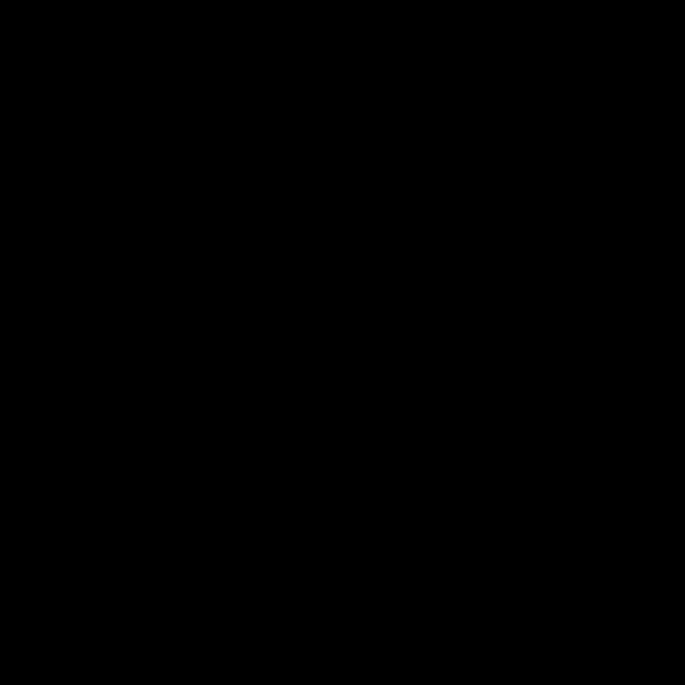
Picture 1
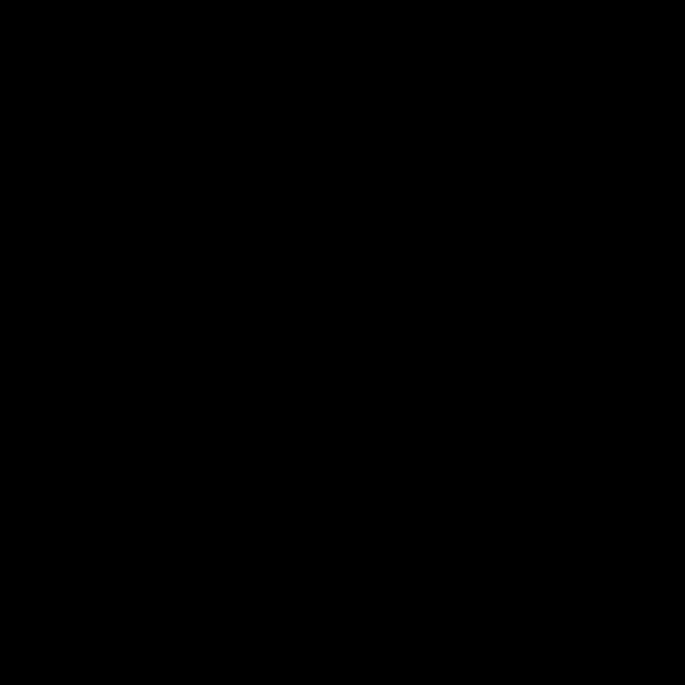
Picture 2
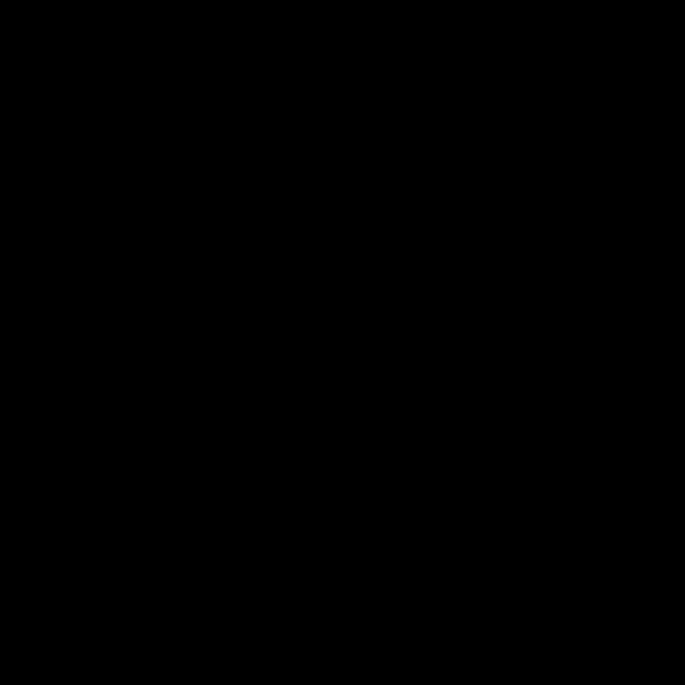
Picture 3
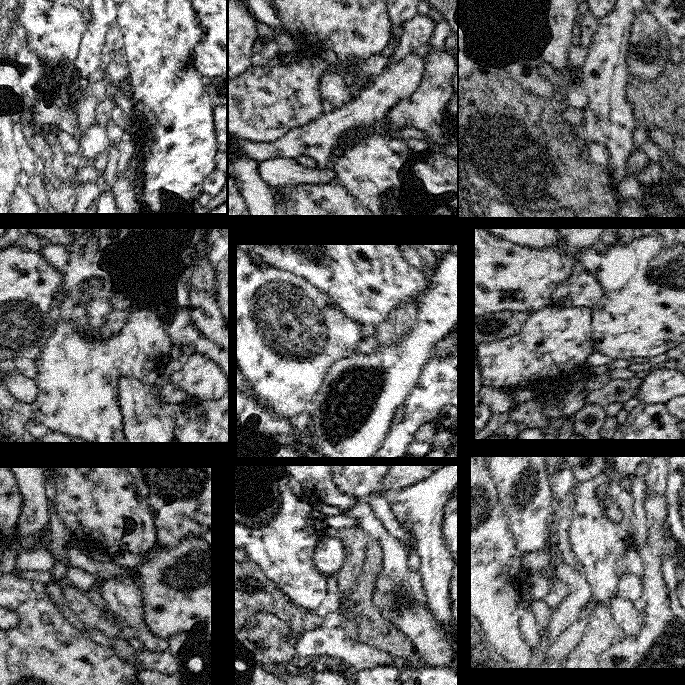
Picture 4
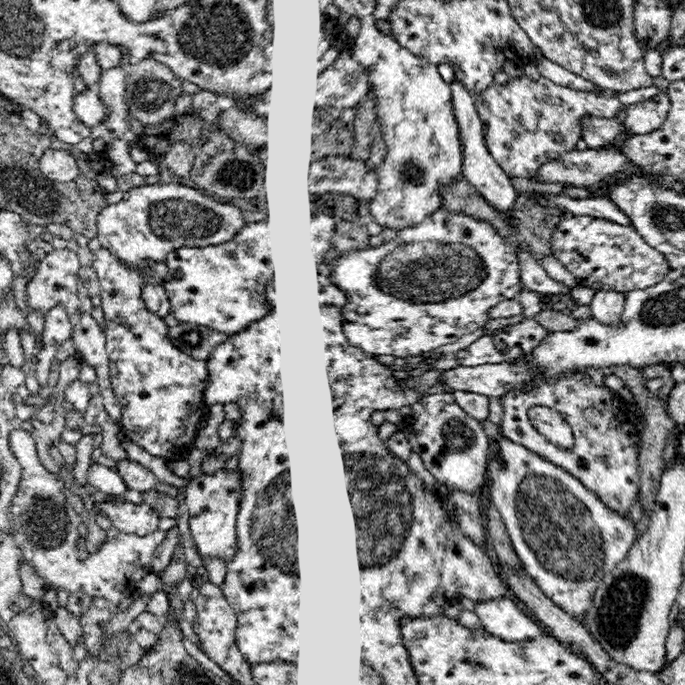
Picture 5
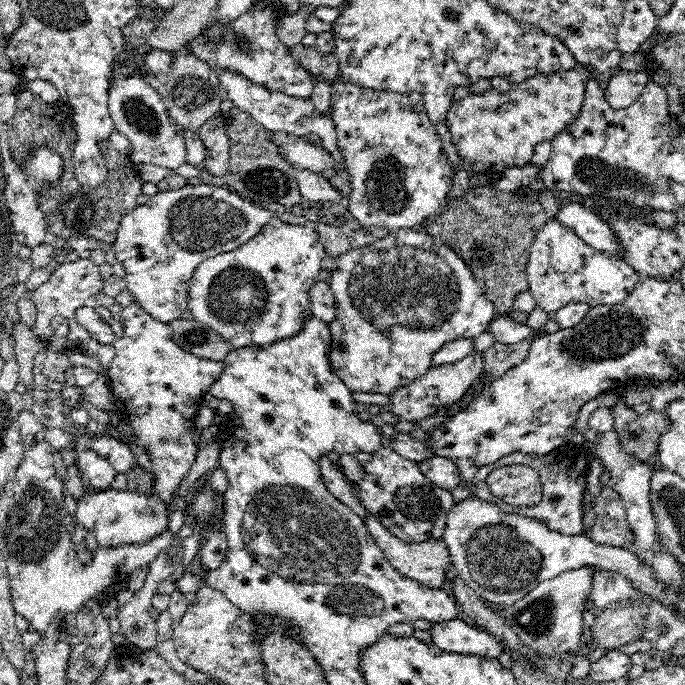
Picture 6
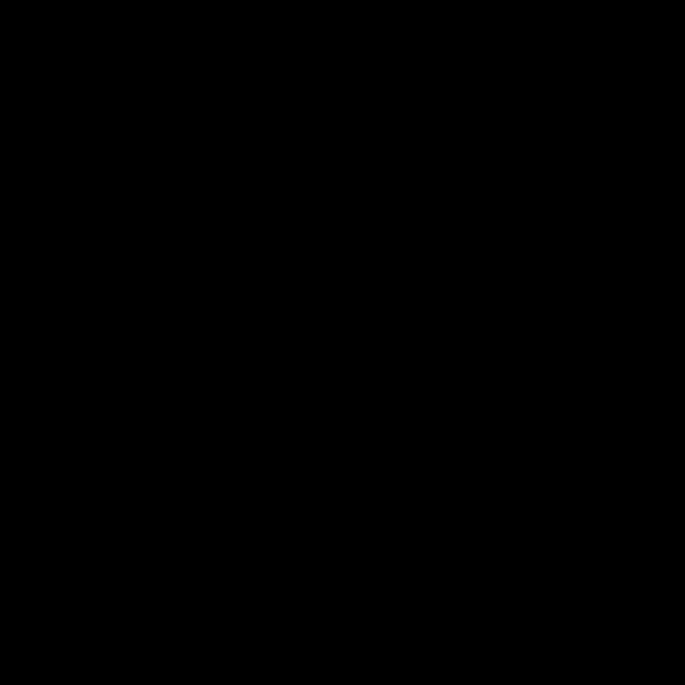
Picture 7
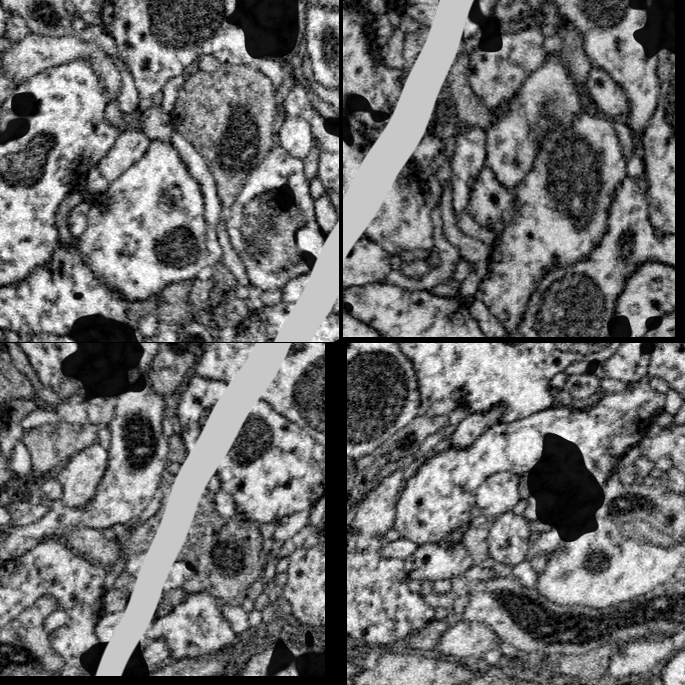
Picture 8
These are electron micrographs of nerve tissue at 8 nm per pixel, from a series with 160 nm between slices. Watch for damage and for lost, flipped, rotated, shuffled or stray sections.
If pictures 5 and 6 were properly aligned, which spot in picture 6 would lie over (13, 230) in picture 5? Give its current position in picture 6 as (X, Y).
(38, 242)

